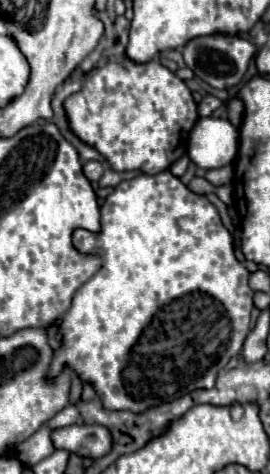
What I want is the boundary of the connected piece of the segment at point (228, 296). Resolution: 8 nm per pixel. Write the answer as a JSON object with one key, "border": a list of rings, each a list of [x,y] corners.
{"border":[[[164,170],[164,172],[156,174],[156,176],[138,174],[132,180],[120,182],[114,188],[114,192],[104,200],[100,224],[102,224],[102,230],[98,234],[92,234],[88,230],[76,230],[74,236],[72,236],[74,246],[80,252],[90,252],[90,254],[100,256],[104,264],[94,274],[94,278],[90,278],[82,288],[78,288],[78,292],[74,294],[70,310],[62,318],[60,330],[64,334],[64,342],[62,342],[62,348],[56,350],[56,354],[54,354],[50,374],[56,376],[62,370],[62,366],[70,366],[74,372],[78,372],[82,376],[84,382],[94,384],[98,396],[104,402],[104,408],[108,408],[108,410],[132,410],[136,414],[140,410],[146,410],[148,406],[158,406],[160,402],[172,402],[174,396],[180,398],[180,394],[188,394],[188,392],[198,390],[198,388],[212,388],[214,382],[216,382],[218,372],[228,364],[230,358],[240,354],[242,344],[246,340],[246,334],[250,330],[250,312],[254,308],[254,304],[252,304],[254,290],[248,286],[250,272],[238,262],[238,258],[234,254],[232,234],[224,228],[224,224],[220,220],[220,214],[214,208],[214,204],[210,204],[210,200],[206,196],[194,194],[170,170]]]}

